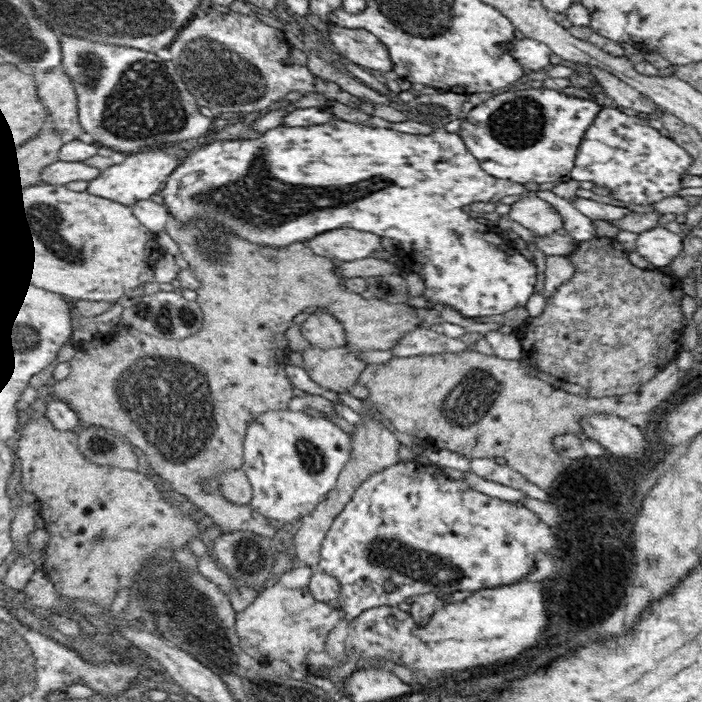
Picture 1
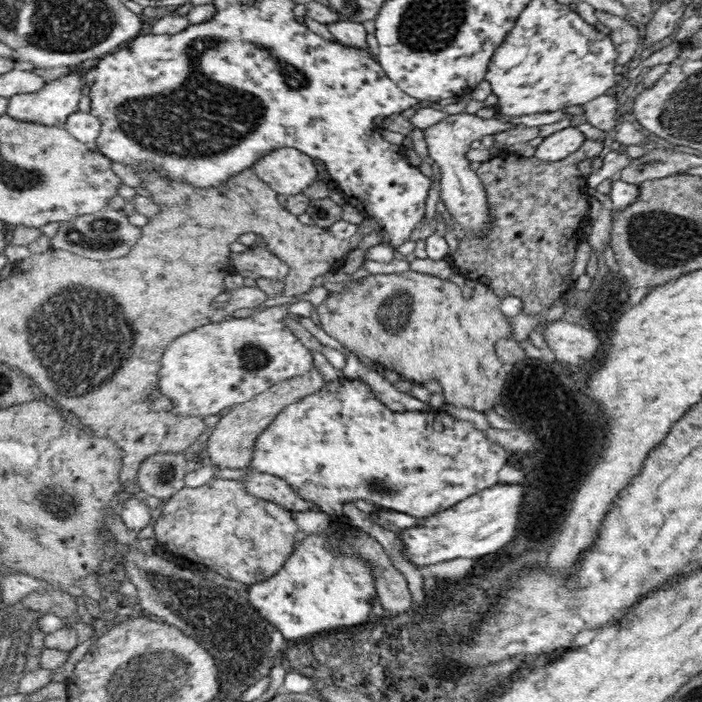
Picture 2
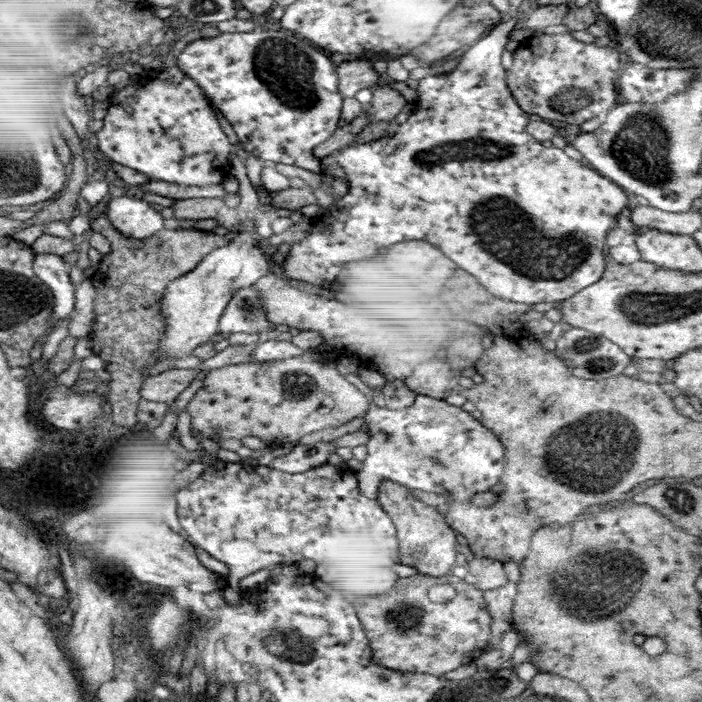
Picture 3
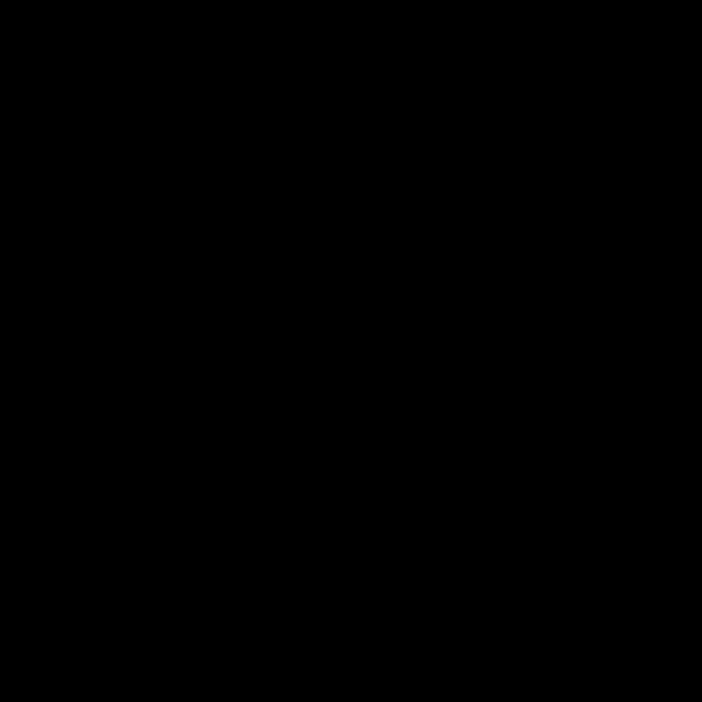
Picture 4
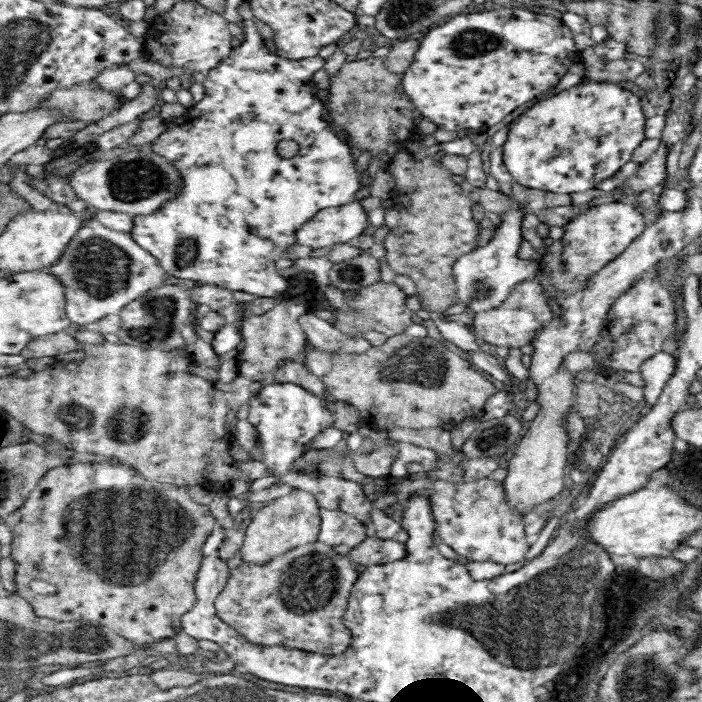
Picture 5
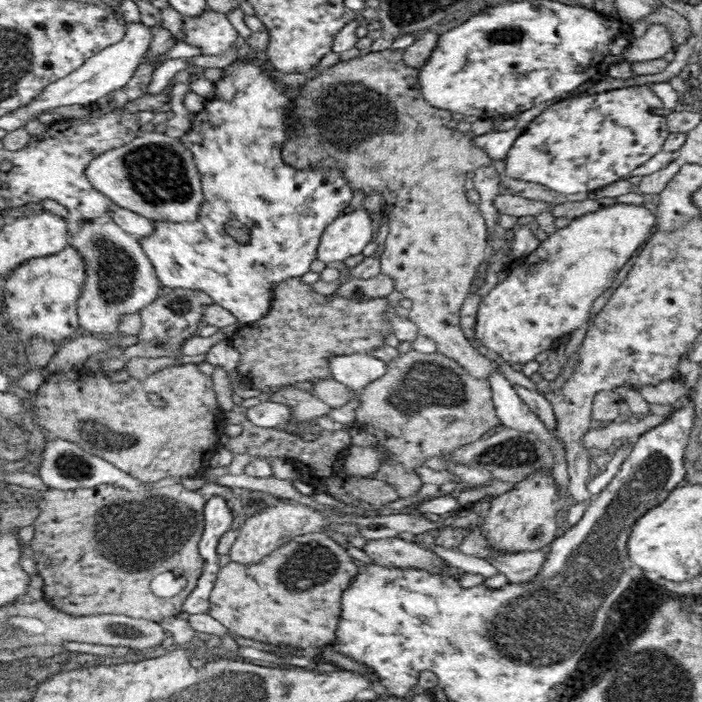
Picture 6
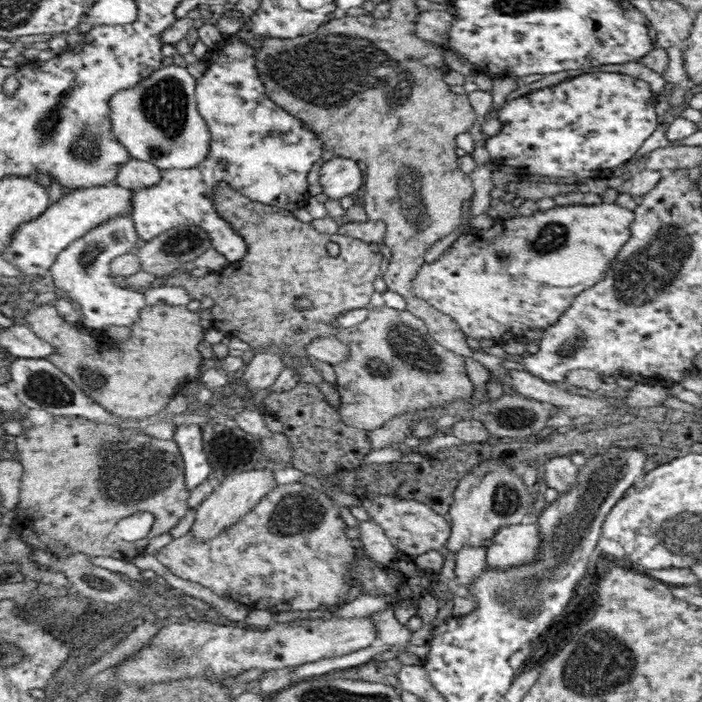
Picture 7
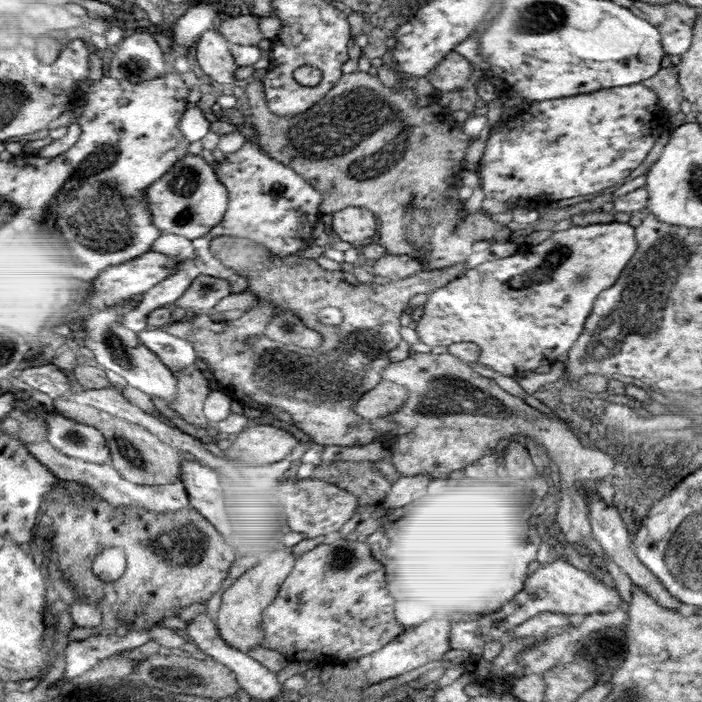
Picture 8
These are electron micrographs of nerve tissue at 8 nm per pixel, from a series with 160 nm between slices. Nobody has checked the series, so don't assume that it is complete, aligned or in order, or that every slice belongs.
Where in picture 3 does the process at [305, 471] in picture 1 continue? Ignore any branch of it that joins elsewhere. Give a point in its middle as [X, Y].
[432, 446]

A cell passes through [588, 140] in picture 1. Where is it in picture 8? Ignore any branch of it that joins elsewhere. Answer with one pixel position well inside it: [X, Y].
[589, 145]

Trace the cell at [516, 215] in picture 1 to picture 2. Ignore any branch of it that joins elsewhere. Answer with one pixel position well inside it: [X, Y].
[449, 140]

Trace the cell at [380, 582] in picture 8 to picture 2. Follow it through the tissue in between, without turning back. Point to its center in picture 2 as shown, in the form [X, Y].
[219, 527]

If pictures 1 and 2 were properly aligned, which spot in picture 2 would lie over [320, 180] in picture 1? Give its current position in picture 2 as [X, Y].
[244, 83]

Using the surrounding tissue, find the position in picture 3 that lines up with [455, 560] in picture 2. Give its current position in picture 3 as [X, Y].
[206, 608]

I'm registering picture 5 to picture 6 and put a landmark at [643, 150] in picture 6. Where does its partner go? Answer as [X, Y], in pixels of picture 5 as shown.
[628, 156]

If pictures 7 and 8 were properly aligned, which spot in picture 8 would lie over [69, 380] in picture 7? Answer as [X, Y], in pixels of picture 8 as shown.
[93, 426]

